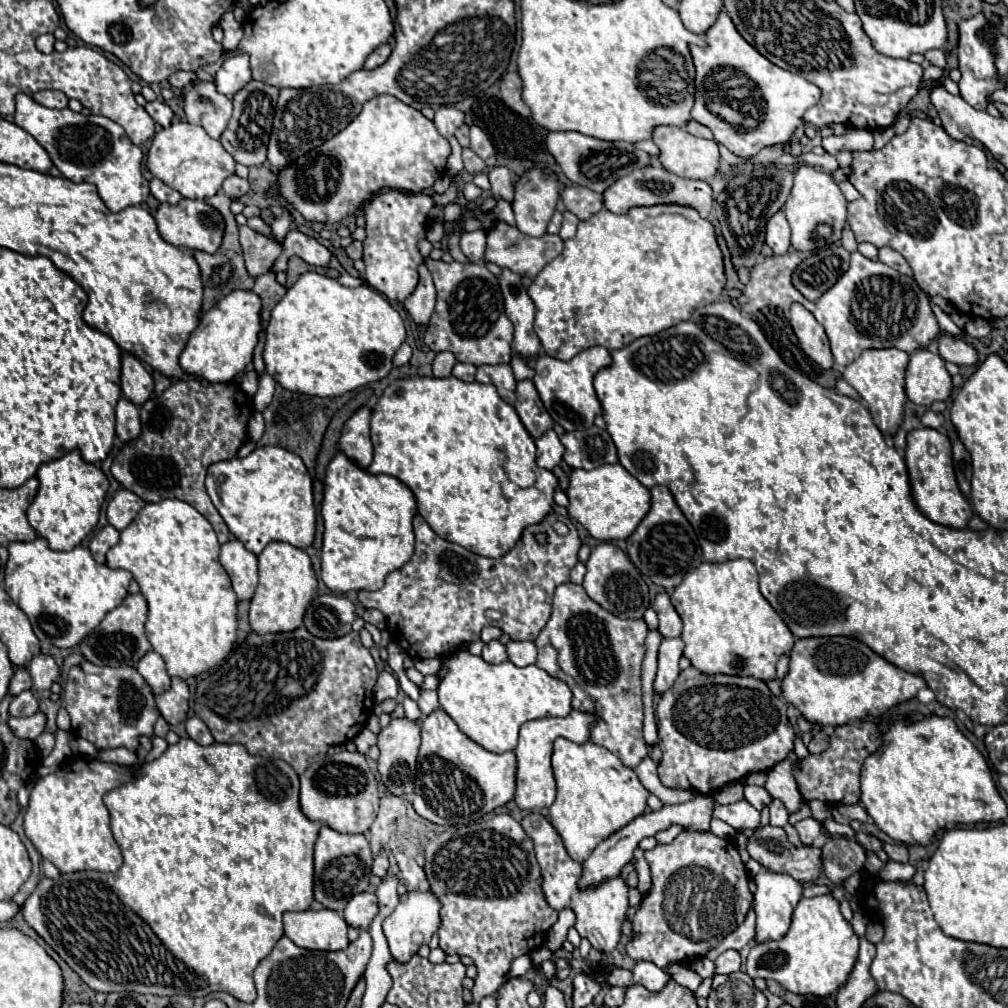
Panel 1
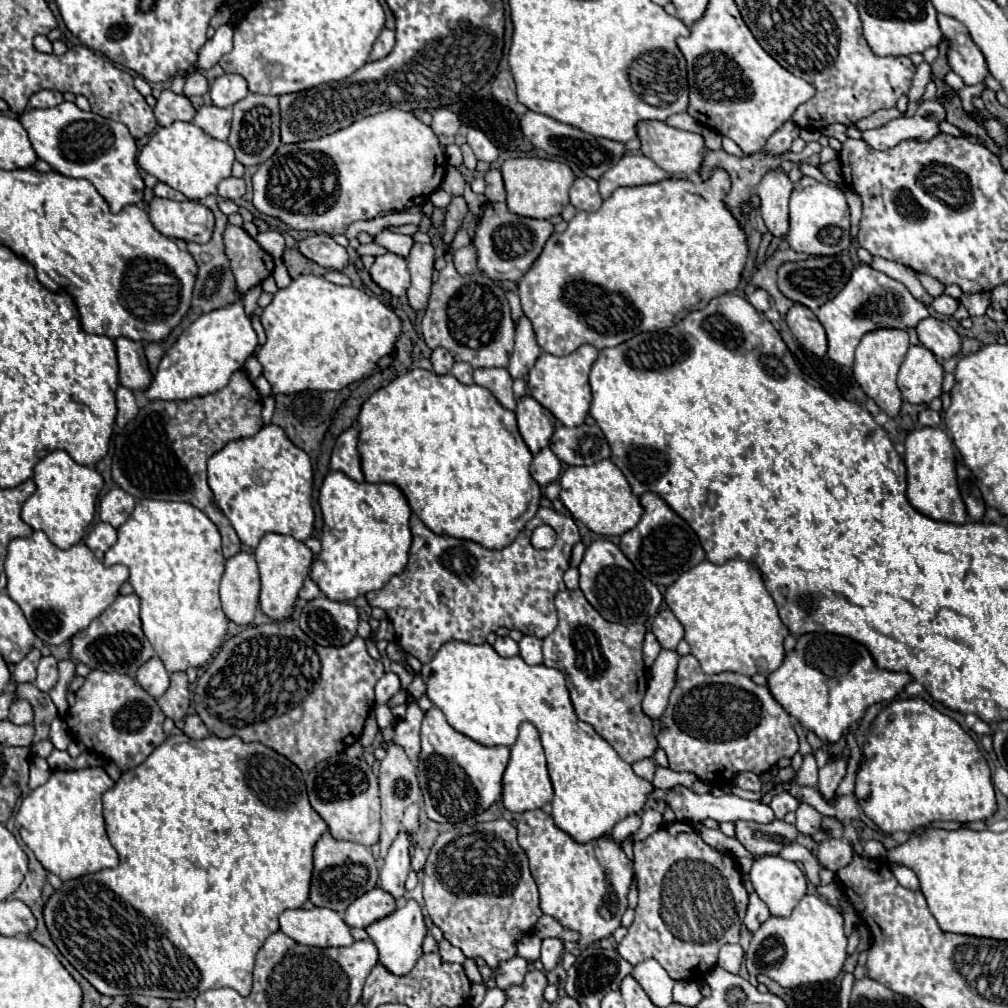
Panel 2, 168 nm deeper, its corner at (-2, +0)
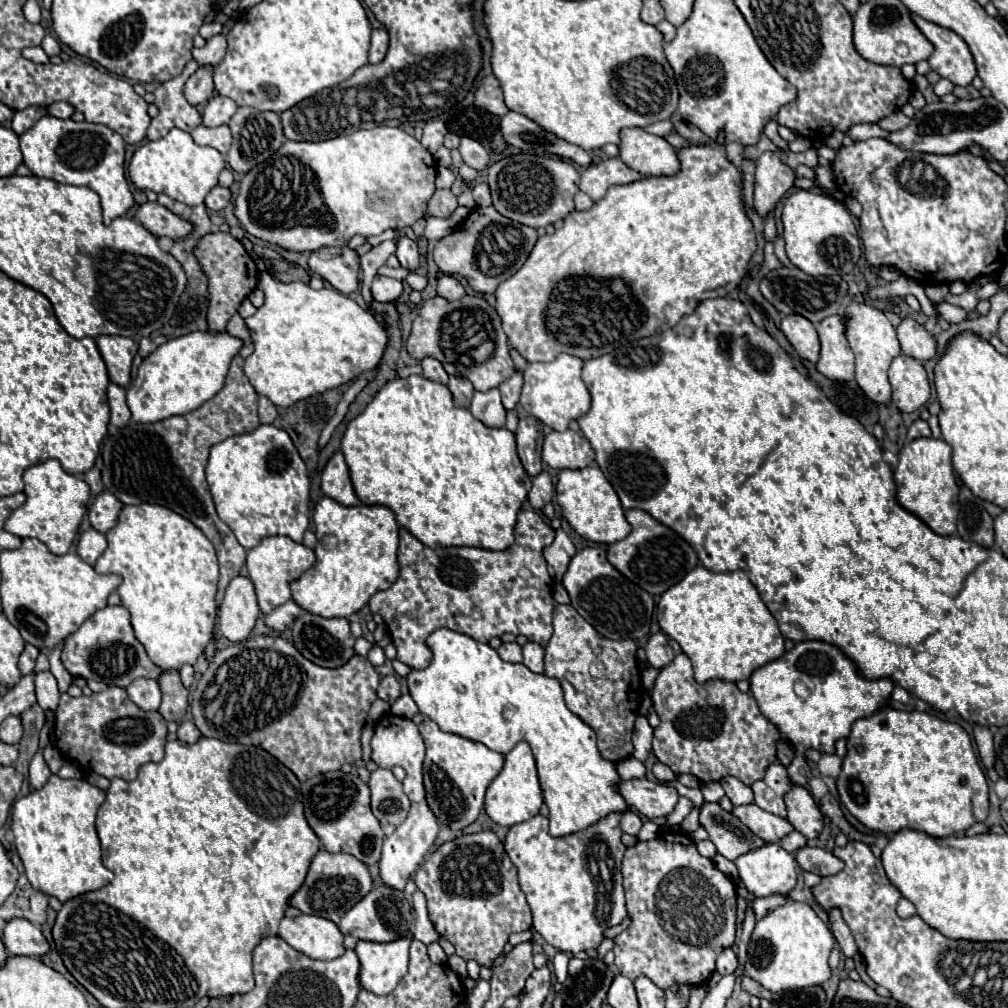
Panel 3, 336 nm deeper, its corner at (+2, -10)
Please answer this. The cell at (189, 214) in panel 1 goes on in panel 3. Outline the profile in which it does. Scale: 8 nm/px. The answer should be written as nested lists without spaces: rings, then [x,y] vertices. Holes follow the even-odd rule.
[[[145,202],[137,210],[137,220],[157,238],[169,236],[169,238],[187,238],[191,234],[193,226],[189,220],[183,220],[181,216],[173,214],[165,206],[157,202]]]

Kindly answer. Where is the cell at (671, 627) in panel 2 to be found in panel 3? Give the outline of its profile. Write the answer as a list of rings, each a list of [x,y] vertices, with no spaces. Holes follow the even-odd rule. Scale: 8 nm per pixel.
[[[663,632],[649,636],[649,640],[645,644],[645,654],[647,654],[649,666],[653,666],[653,668],[663,668],[675,658],[673,648],[669,646],[669,640]]]

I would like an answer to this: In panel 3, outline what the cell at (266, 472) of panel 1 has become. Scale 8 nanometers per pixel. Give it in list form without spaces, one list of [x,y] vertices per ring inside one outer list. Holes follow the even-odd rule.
[[[259,426],[251,434],[215,444],[205,474],[219,518],[227,522],[243,548],[255,548],[265,536],[289,536],[303,542],[309,526],[309,474],[285,430]]]

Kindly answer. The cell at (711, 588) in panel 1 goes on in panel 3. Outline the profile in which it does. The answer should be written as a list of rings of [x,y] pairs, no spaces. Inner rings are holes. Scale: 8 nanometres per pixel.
[[[697,566],[679,584],[661,594],[657,620],[663,632],[679,642],[689,656],[697,682],[715,678],[725,682],[747,680],[757,668],[781,658],[785,652],[775,618],[743,570],[715,574]]]

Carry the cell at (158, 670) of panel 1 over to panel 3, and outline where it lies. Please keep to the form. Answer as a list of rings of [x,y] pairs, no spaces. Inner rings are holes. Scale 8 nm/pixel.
[[[137,678],[129,684],[127,694],[141,710],[157,710],[161,704],[159,682],[153,678]]]

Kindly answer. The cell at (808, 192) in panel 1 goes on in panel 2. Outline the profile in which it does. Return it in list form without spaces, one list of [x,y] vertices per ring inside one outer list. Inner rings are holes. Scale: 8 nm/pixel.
[[[803,176],[795,184],[789,200],[789,232],[787,232],[789,246],[795,252],[803,252],[807,256],[835,256],[849,250],[851,246],[849,230],[851,222],[845,194],[835,186]]]

